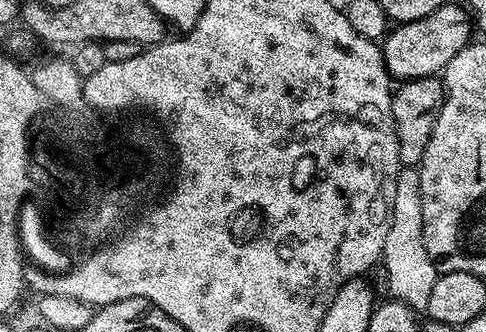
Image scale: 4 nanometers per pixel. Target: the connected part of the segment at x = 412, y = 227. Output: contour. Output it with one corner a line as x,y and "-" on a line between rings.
401,167
395,182
391,226
383,246
381,261
386,272
386,284
391,293
389,295
417,312
423,311
430,299
438,271
426,252
425,241
422,238
421,176
417,167

